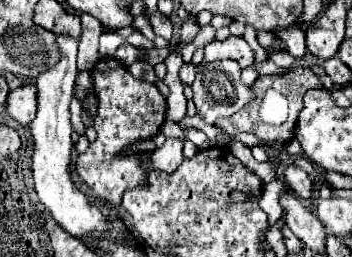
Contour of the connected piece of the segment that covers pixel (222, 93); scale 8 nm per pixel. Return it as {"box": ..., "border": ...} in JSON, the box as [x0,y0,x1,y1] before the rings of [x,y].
{"box":[191,60,253,124],"border":[[[215,60],[215,62],[209,62],[209,64],[199,64],[199,70],[197,70],[197,78],[195,82],[191,84],[193,86],[193,102],[197,106],[197,114],[207,122],[207,124],[213,124],[213,120],[219,120],[219,118],[227,118],[227,116],[233,116],[235,112],[239,112],[243,108],[243,104],[247,104],[253,96],[253,92],[241,84],[239,80],[241,76],[241,68],[237,64],[237,60]]]}

